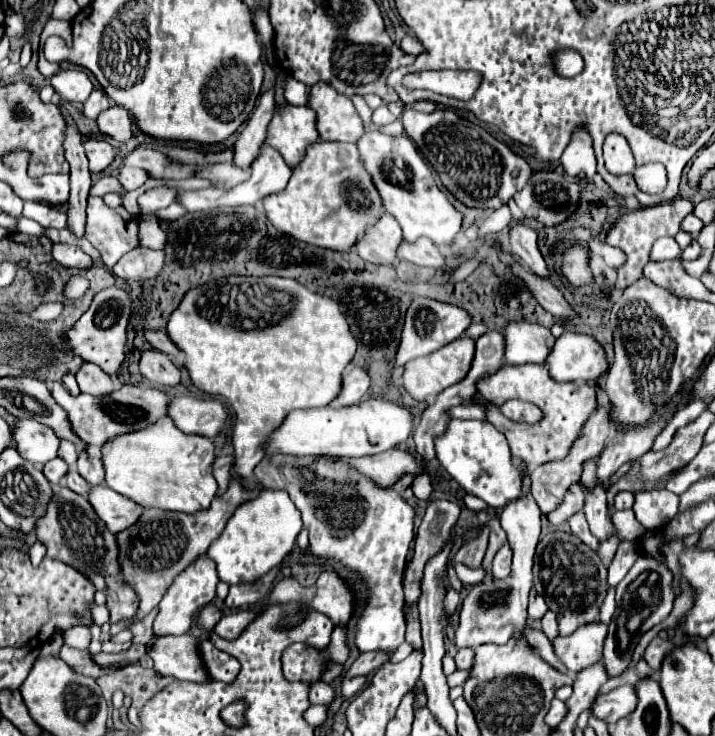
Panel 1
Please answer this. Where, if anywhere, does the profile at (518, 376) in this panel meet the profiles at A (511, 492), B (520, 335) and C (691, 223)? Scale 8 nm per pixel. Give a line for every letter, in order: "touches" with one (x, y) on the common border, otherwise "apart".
A: touches (504, 436)
B: touches (524, 363)
C: apart

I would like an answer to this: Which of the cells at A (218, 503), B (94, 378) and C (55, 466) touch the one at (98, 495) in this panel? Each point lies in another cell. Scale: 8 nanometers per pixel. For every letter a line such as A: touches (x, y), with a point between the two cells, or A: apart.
A: touches (133, 524)
B: apart
C: apart

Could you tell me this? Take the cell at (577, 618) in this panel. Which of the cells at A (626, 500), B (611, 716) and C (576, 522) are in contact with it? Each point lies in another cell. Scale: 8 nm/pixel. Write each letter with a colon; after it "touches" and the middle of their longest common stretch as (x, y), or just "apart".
A: apart
B: apart
C: touches (581, 540)

